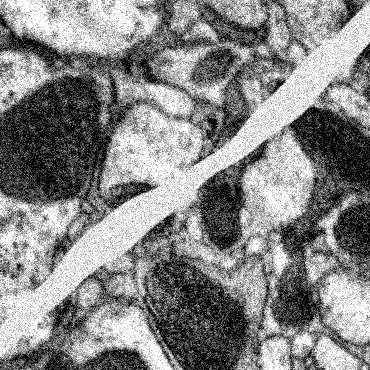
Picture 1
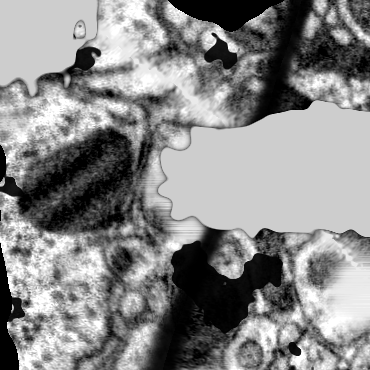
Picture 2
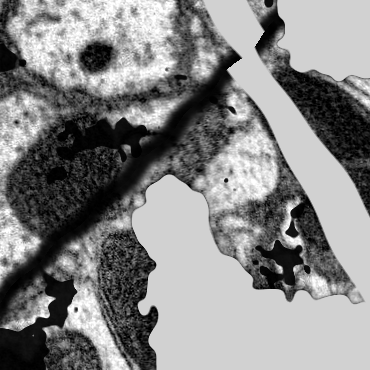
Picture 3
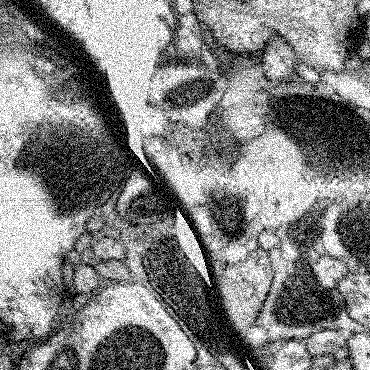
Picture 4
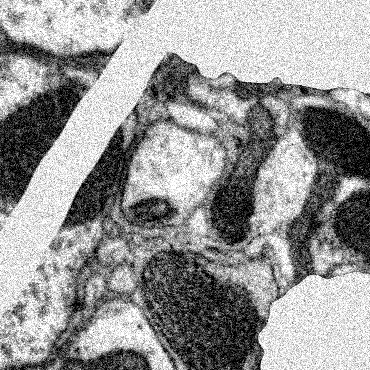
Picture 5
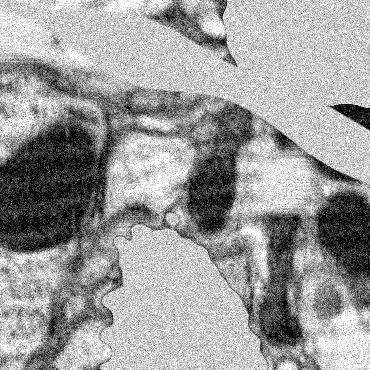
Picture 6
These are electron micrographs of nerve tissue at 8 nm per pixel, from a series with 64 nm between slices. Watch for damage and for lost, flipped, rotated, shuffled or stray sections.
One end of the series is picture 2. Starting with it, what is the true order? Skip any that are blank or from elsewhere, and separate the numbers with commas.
2, 6, 5, 1, 4, 3

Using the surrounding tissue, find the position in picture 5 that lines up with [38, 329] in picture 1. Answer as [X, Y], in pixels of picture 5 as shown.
[47, 331]

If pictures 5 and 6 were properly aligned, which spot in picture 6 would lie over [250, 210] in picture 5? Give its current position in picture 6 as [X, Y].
[228, 201]

